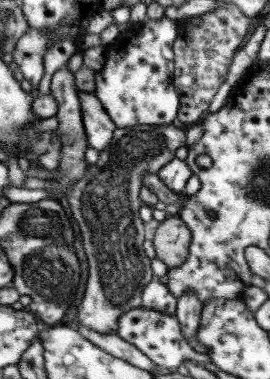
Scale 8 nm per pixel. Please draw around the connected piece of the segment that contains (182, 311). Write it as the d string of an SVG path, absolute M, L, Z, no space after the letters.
M183 291L185 296L177 298L176 319L183 338L193 345L198 342L198 330L201 324L203 304L194 295L195 291Z

